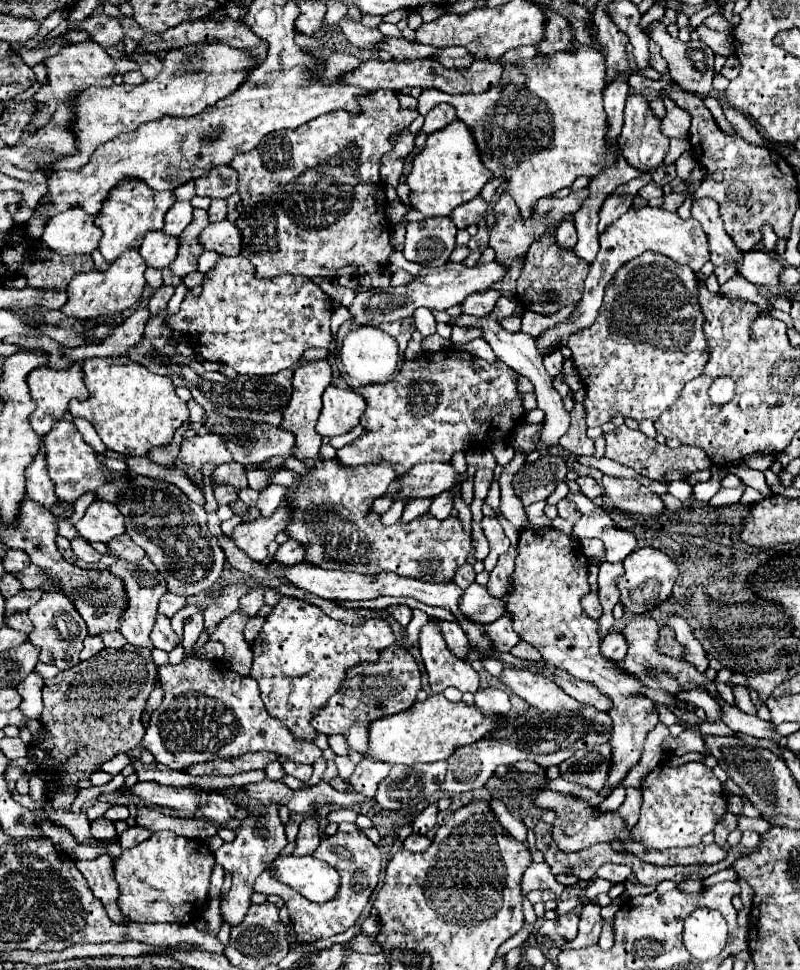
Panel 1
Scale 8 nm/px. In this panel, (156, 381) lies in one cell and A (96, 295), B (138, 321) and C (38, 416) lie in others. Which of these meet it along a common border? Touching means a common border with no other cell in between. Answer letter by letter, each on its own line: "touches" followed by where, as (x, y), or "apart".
A: apart
B: touches (102, 356)
C: touches (84, 385)

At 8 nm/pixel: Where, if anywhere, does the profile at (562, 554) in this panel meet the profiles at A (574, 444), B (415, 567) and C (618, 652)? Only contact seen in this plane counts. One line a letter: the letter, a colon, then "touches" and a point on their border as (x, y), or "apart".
A: apart
B: apart
C: touches (605, 656)

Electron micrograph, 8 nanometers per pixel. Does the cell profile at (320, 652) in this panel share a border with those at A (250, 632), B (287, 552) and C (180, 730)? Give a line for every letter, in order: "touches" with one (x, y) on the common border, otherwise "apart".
A: touches (259, 631)
B: apart
C: touches (274, 716)

